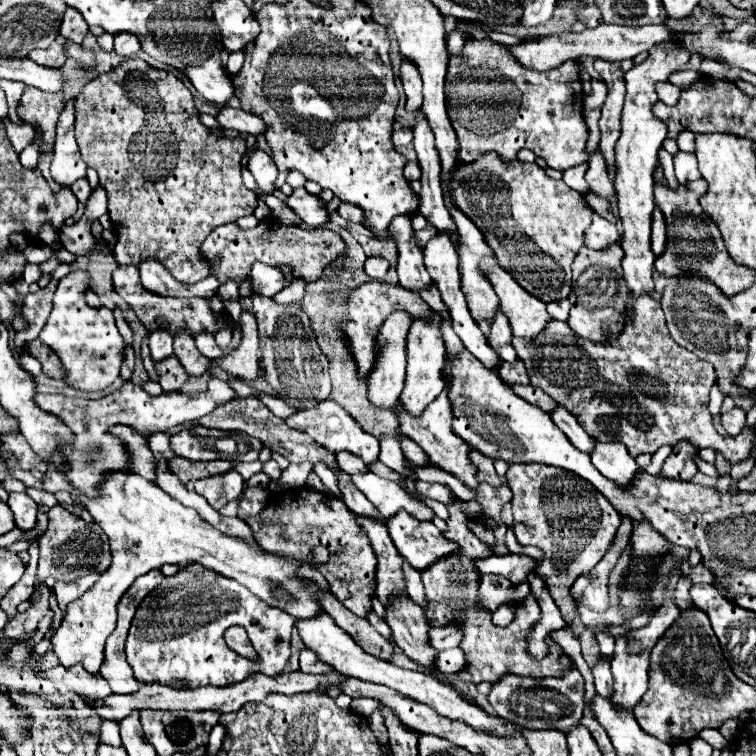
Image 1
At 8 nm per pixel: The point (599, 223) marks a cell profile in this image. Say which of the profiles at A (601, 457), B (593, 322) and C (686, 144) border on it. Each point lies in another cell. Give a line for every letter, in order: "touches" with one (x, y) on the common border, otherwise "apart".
A: apart
B: touches (601, 248)
C: apart

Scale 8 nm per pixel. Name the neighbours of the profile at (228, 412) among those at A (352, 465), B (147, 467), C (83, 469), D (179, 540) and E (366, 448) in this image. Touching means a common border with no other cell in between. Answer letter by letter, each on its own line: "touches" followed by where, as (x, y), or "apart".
A: touches (336, 463)
B: apart
C: touches (216, 407)
D: apart
E: touches (310, 436)

